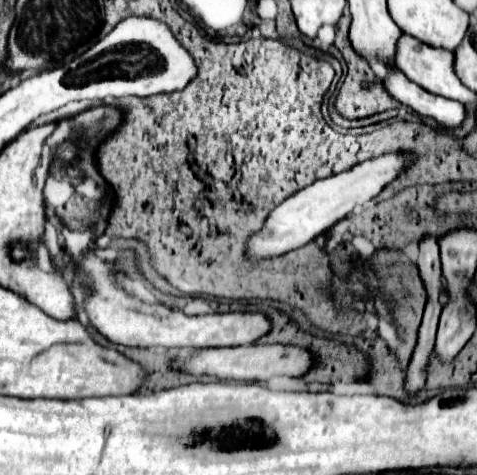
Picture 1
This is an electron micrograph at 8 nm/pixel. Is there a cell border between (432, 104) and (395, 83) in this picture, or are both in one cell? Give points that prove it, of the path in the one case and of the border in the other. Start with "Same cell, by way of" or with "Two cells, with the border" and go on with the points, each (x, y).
Same cell, by way of (403, 91)

